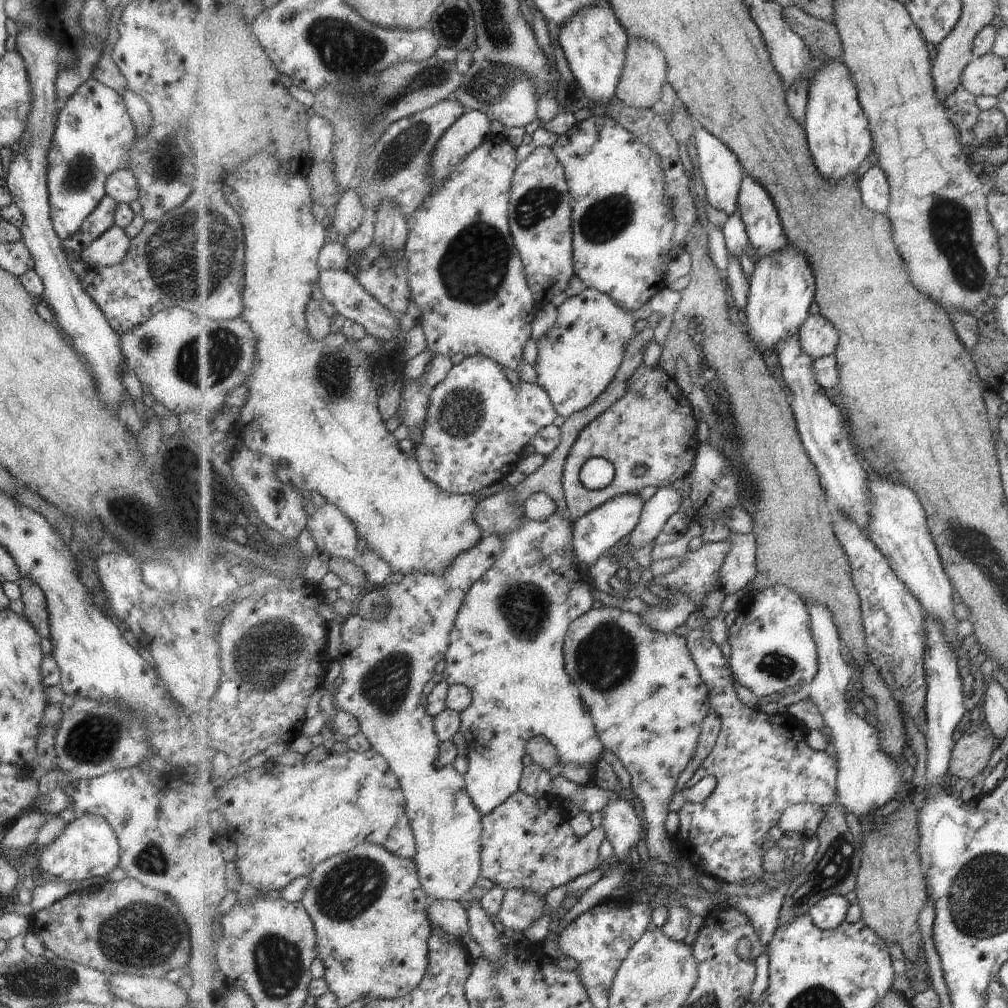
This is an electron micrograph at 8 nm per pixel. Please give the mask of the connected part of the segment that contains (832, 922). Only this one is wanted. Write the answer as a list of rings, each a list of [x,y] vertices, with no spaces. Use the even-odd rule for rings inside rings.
[[[826,894],[818,905],[810,909],[813,922],[821,930],[830,931],[840,927],[848,917],[853,898],[835,894]]]

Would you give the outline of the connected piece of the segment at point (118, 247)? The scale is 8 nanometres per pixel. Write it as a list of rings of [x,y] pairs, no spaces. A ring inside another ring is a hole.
[[[113,224],[80,252],[80,260],[91,267],[110,267],[121,262],[129,243],[124,229]]]

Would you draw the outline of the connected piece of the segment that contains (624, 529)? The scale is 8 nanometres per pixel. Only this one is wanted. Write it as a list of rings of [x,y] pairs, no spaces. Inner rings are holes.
[[[627,493],[607,501],[589,514],[576,519],[573,544],[578,560],[585,562],[588,566],[593,565],[599,556],[603,556],[607,550],[611,550],[621,538],[630,536],[639,524],[645,503],[641,499],[641,495]]]

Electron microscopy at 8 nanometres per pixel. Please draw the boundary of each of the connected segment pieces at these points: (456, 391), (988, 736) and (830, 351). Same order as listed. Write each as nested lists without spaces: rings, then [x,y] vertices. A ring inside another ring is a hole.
[[[484,354],[466,357],[448,372],[441,384],[429,390],[428,415],[423,431],[416,440],[414,456],[420,462],[424,475],[451,494],[476,493],[489,484],[505,481],[522,459],[523,448],[532,444],[541,429],[552,425],[559,418],[552,398],[541,385],[520,382],[515,387],[509,382],[503,367]]]
[[[974,720],[962,733],[952,750],[949,774],[966,781],[978,777],[989,764],[991,750],[993,750],[992,732],[986,723]]]
[[[820,312],[809,315],[804,325],[800,326],[799,336],[801,346],[815,360],[835,355],[839,350],[837,327]]]

